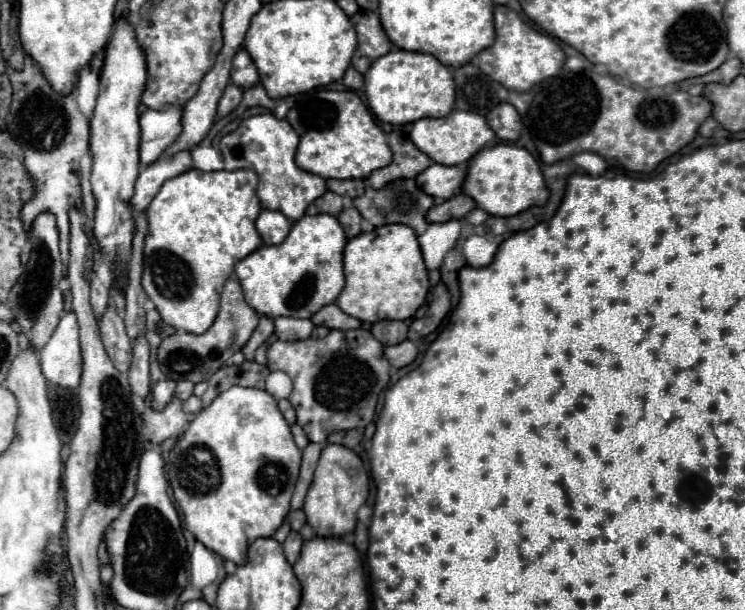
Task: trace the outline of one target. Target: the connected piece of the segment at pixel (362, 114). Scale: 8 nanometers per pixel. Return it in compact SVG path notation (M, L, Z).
M313 89L297 95L295 105L287 113L287 121L301 137L295 155L297 165L323 179L363 179L391 161L385 133L353 91Z

